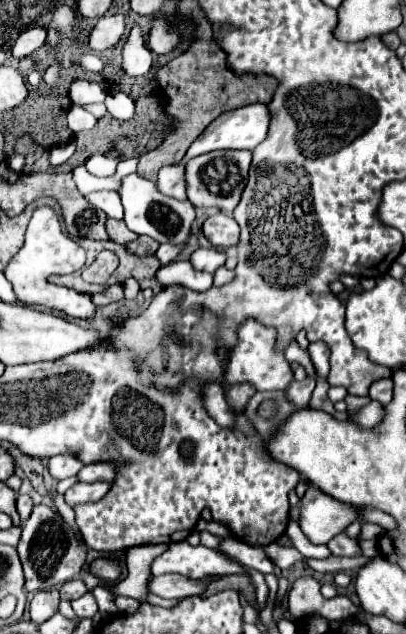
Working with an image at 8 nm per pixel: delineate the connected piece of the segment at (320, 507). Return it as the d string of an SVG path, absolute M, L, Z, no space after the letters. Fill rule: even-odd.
M309 487L301 499L301 531L305 537L323 545L337 533L345 531L347 525L357 517L357 507L339 503L331 495L319 491L317 487Z

